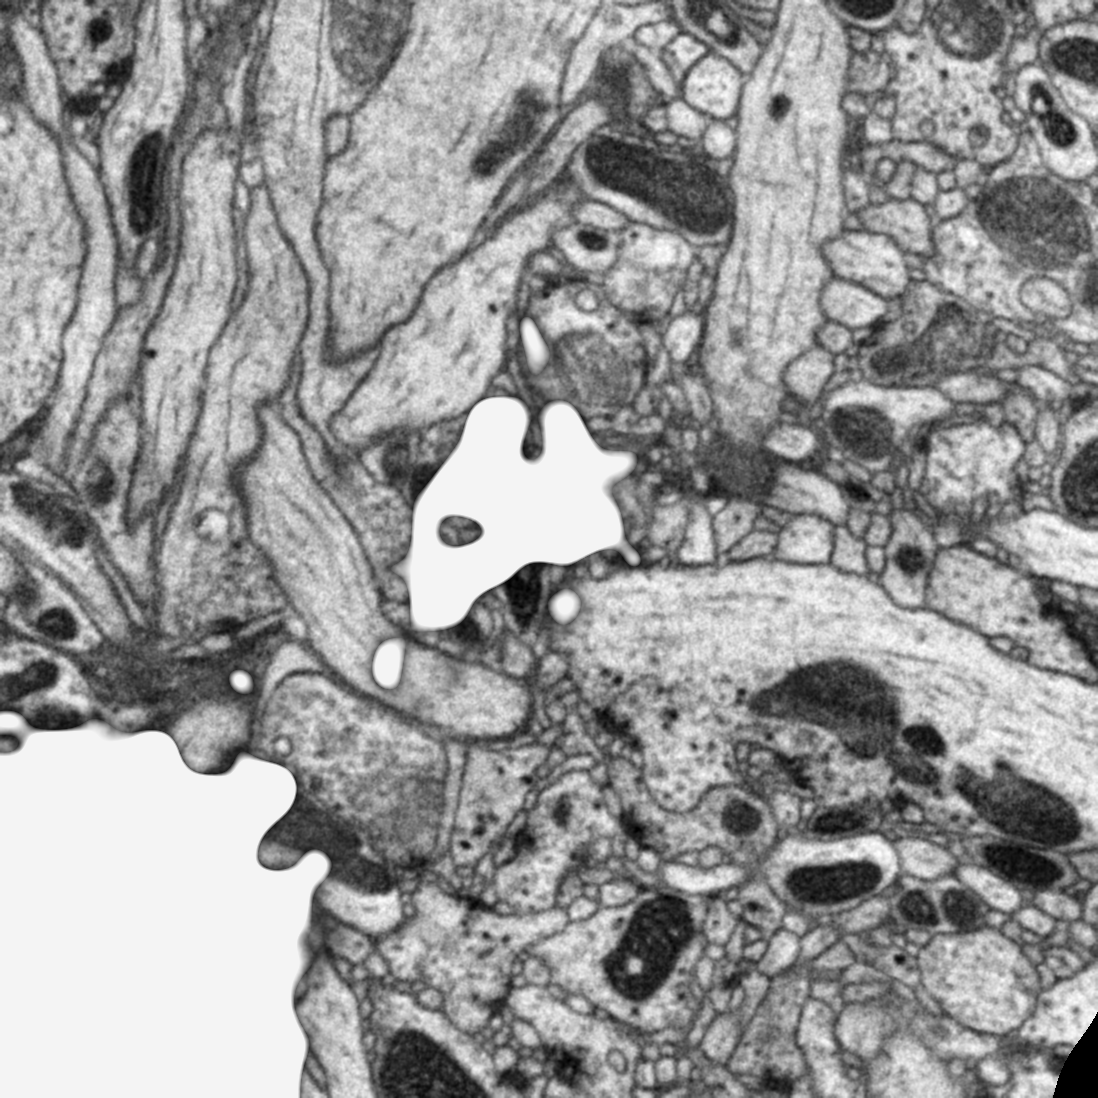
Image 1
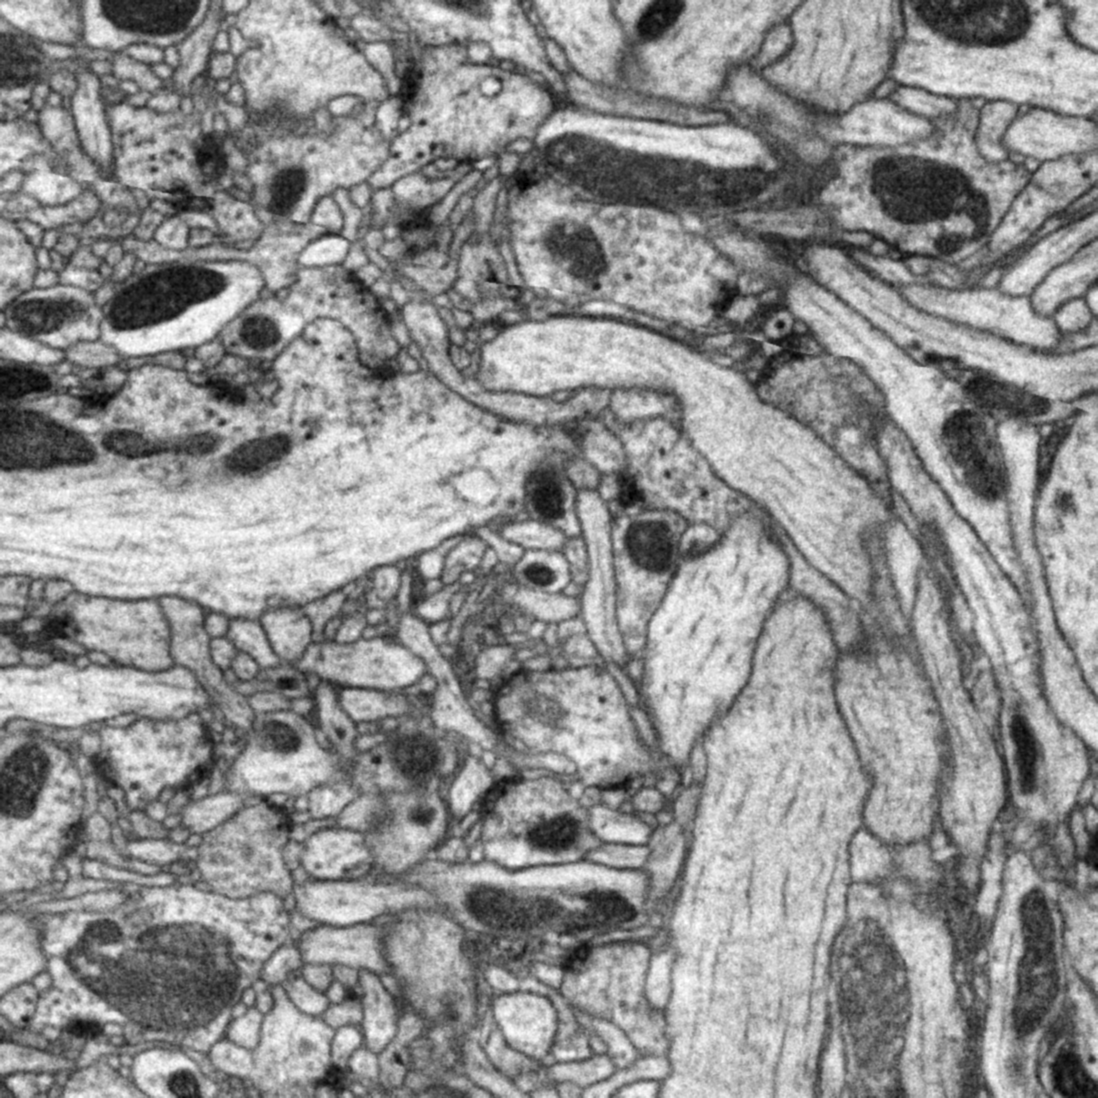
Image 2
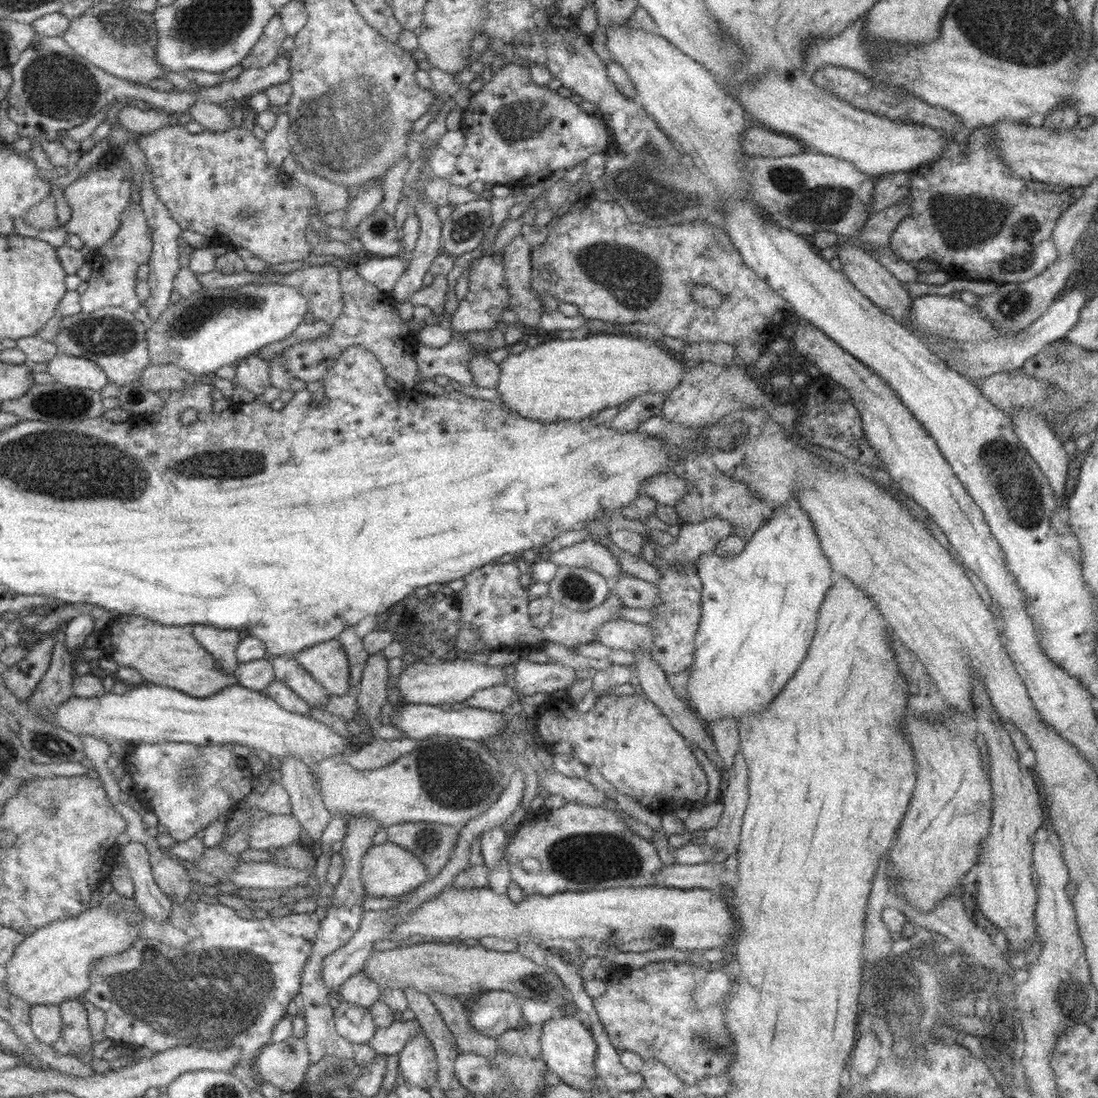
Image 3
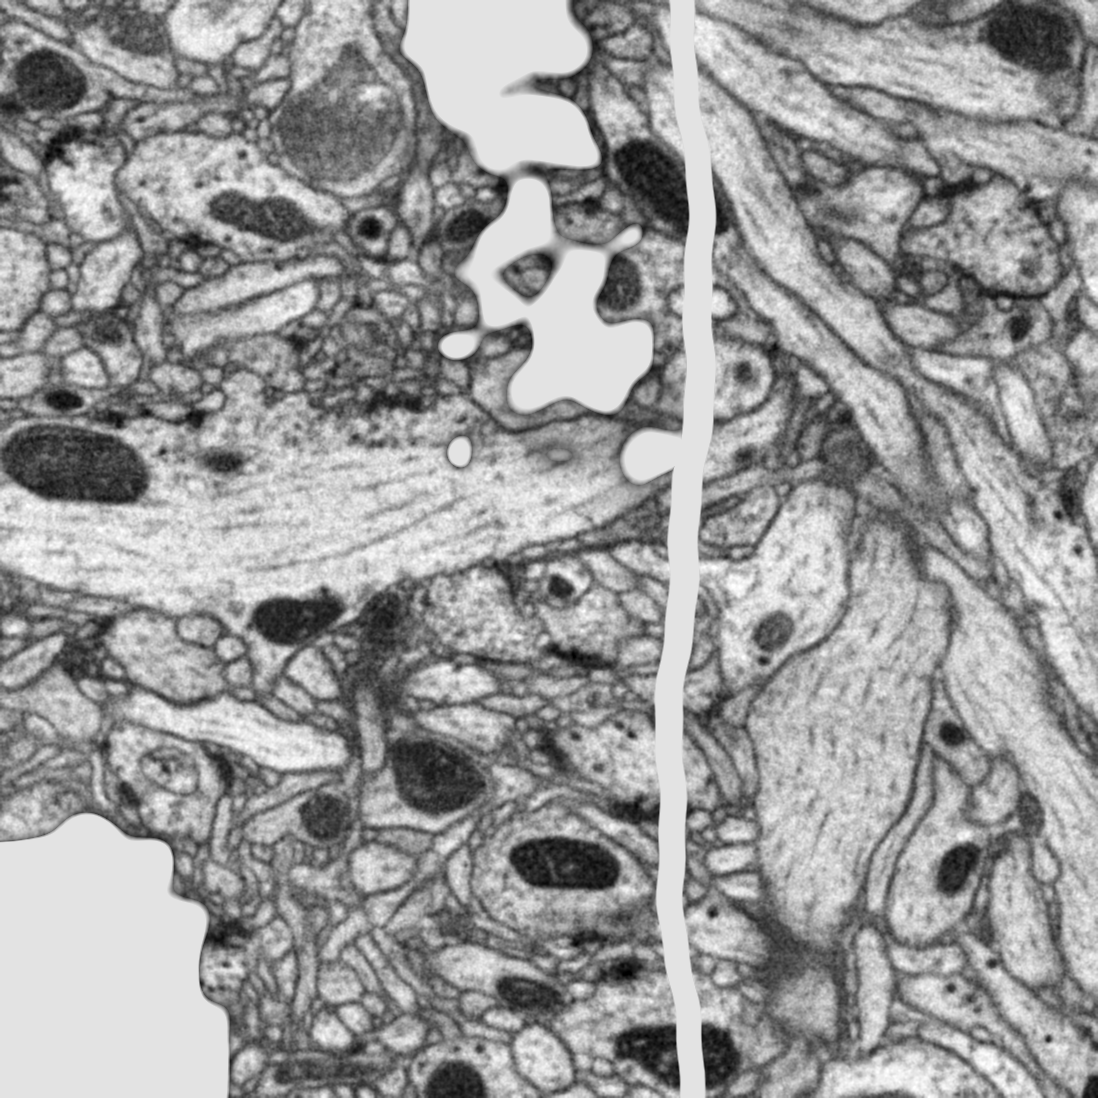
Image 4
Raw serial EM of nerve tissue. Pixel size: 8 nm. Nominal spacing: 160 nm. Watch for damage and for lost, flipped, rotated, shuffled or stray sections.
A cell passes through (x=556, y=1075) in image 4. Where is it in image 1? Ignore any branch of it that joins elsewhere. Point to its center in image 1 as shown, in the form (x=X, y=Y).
(x=713, y=86)

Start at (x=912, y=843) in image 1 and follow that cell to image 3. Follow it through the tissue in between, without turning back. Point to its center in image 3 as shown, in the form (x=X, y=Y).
(x=169, y=377)

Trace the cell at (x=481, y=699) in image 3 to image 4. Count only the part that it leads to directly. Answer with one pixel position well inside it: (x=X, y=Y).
(x=517, y=706)

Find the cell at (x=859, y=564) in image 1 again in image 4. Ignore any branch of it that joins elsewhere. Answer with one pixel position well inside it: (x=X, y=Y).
(x=284, y=689)

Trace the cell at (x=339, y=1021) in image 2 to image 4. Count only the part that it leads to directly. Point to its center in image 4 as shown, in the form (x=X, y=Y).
(x=405, y=1035)

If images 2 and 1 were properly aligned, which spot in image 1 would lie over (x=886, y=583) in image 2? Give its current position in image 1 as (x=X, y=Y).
(x=226, y=377)

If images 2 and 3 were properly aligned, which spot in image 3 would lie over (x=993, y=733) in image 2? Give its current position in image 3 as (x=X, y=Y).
(x=1029, y=755)

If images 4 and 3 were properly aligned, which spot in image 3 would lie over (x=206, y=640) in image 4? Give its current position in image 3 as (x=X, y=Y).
(x=224, y=642)

